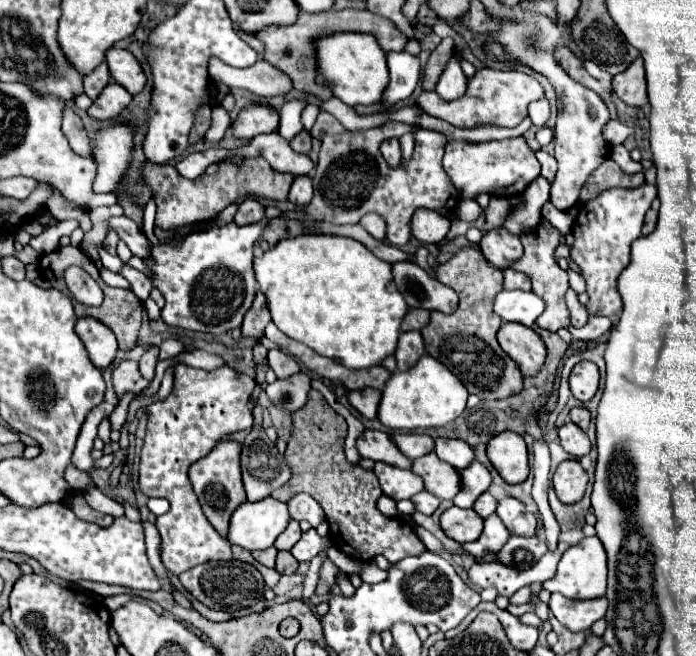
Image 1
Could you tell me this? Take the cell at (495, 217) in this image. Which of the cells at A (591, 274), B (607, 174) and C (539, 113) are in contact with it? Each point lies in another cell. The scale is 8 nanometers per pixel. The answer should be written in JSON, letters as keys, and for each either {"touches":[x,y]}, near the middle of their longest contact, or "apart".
{"A":"apart","B":"apart","C":"apart"}

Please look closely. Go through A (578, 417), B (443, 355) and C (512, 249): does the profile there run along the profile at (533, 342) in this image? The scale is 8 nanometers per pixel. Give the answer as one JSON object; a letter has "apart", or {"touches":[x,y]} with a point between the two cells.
{"A":"apart","B":{"touches":[507,353]},"C":"apart"}

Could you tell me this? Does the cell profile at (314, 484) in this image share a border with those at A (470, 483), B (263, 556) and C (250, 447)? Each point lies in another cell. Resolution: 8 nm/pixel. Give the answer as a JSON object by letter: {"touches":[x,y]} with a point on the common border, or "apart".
{"A":"apart","B":"apart","C":{"touches":[288,479]}}

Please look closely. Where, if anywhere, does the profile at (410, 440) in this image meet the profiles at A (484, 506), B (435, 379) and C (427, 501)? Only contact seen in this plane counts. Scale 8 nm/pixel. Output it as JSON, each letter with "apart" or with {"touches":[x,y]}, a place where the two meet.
{"A":"apart","B":{"touches":[410,431]},"C":"apart"}

